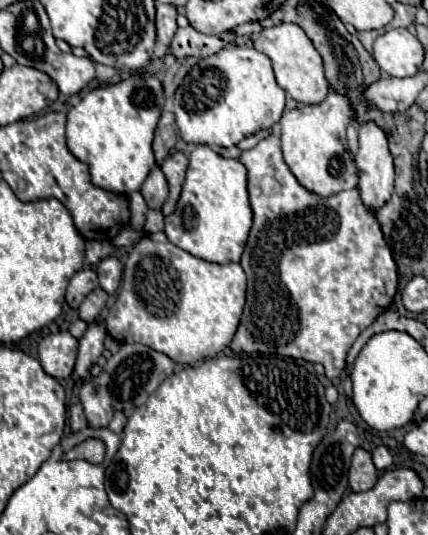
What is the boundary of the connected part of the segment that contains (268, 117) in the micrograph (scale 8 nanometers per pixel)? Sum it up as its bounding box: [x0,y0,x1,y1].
[172,45,284,147]

